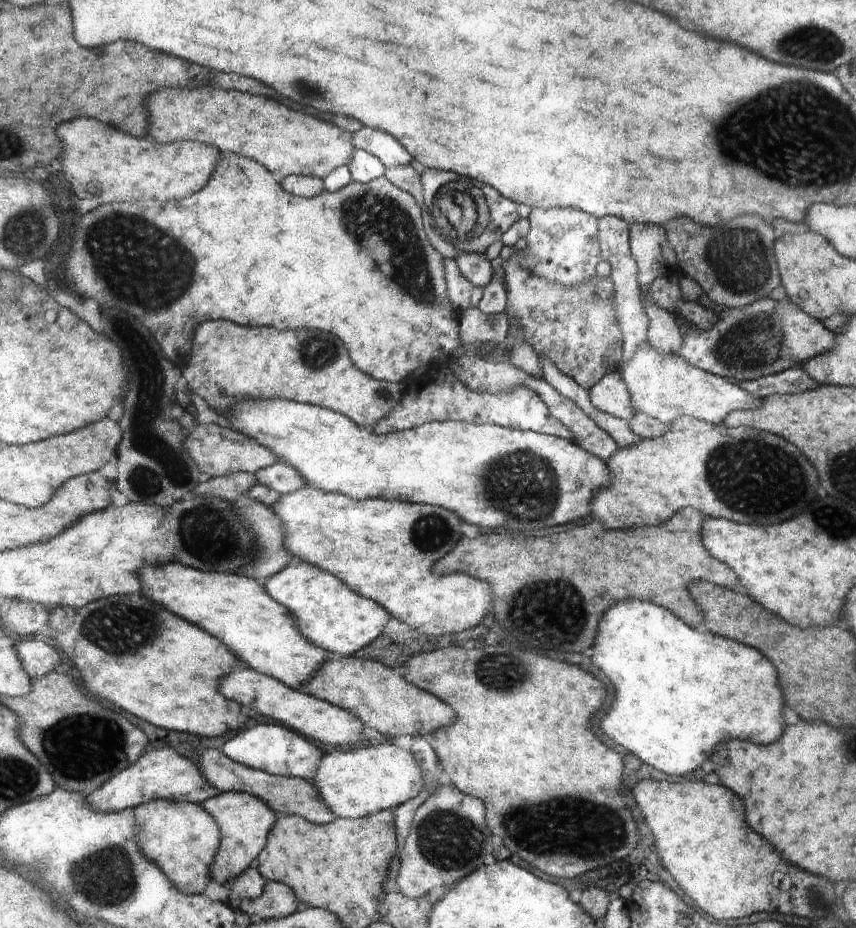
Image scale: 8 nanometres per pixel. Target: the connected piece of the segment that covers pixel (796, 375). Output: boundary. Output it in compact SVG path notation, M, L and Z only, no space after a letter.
M802 366L787 368L776 374L764 375L753 381L740 383L742 388L747 389L761 399L770 395L791 395L815 389L820 384L803 369Z

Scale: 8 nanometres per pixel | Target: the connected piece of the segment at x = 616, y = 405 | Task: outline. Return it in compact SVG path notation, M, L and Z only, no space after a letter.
M613 369L587 390L594 408L629 421L636 413L621 374Z

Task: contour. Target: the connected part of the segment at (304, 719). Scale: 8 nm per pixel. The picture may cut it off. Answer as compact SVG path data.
M240 666L223 680L221 691L230 699L237 700L250 714L262 714L266 718L279 720L284 726L308 736L309 740L324 744L338 744L348 746L364 739L362 735L363 721L354 713L320 700L319 697L300 690L291 689L276 680L273 676L262 674L253 668Z

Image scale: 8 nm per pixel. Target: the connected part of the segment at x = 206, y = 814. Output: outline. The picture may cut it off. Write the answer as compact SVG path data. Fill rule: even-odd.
M156 799L151 803L136 808L138 820L141 822L143 834L141 847L155 863L158 863L168 876L187 893L202 893L213 880L213 866L216 864L222 843L223 830L216 817L204 806L193 802Z

